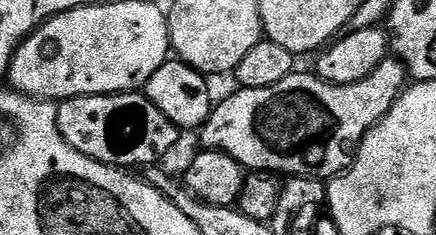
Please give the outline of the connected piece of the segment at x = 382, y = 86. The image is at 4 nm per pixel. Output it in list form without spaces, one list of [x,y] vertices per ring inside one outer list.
[[[395,56],[384,59],[366,80],[354,84],[330,84],[317,78],[315,73],[293,72],[286,80],[278,80],[270,88],[237,89],[225,102],[217,101],[206,124],[198,131],[200,146],[206,150],[220,150],[252,172],[275,172],[280,176],[299,176],[331,180],[343,174],[356,156],[356,147],[390,112],[406,89],[410,75],[404,63]]]

